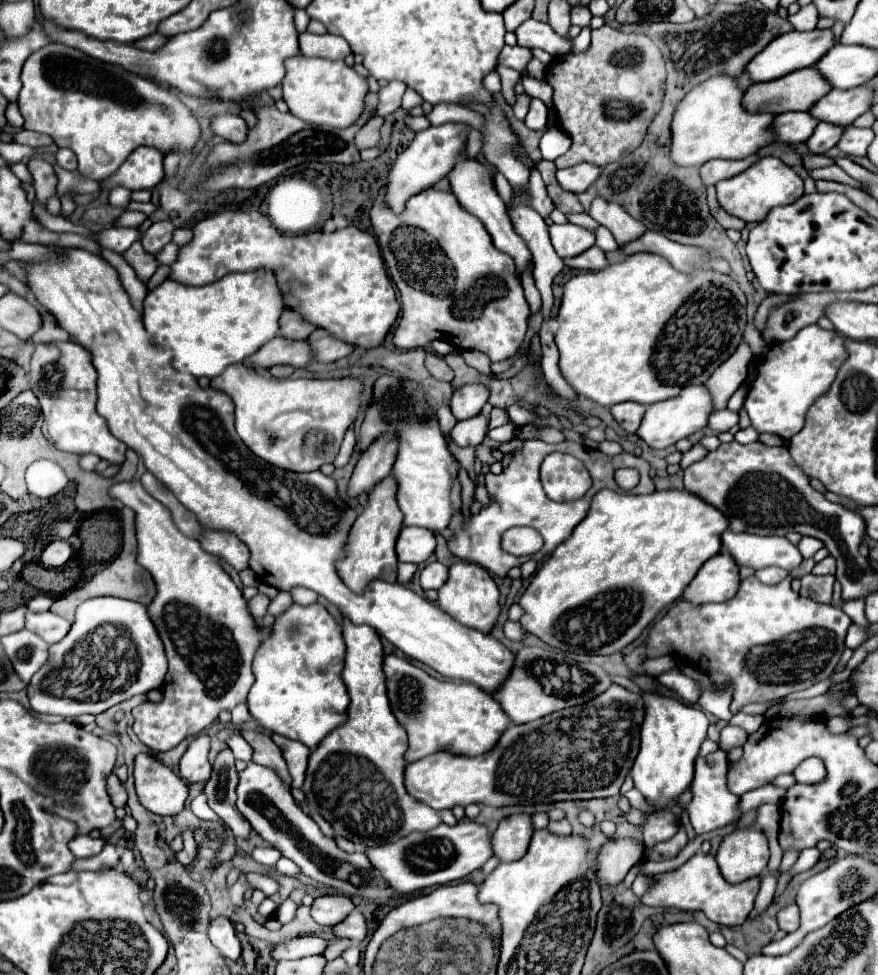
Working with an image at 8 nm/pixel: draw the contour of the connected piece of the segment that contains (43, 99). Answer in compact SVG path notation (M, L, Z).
M61 43L41 47L39 51L27 57L23 65L23 89L19 93L19 111L25 119L25 129L45 133L53 137L57 147L71 149L79 159L79 173L95 181L101 181L107 175L115 173L135 151L135 147L147 145L163 151L163 155L169 155L173 151L191 151L195 143L201 139L199 121L171 89L155 81L143 79L139 75L133 75L119 65L93 59L83 51Z

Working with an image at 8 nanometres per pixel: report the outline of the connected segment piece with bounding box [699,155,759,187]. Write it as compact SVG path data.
M751 155L747 159L741 159L741 161L723 161L723 159L717 159L717 161L711 161L711 163L705 163L701 169L699 169L699 175L701 175L701 181L705 187L709 185L715 185L723 179L731 179L739 173L743 173L747 167L751 167L759 157L757 155Z

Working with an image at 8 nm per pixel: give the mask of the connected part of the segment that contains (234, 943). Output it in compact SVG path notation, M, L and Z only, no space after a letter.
M217 917L209 925L209 939L227 959L239 959L241 955L241 941L235 935L233 923L227 917Z

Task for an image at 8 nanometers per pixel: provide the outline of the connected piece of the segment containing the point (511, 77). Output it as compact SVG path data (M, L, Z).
M499 65L497 67L497 73L501 75L501 83L503 83L503 89L501 89L501 93L503 93L503 97L507 99L507 103L515 103L515 93L513 93L513 85L521 79L521 75L515 71L515 69L511 69L511 67L505 67L505 65Z

